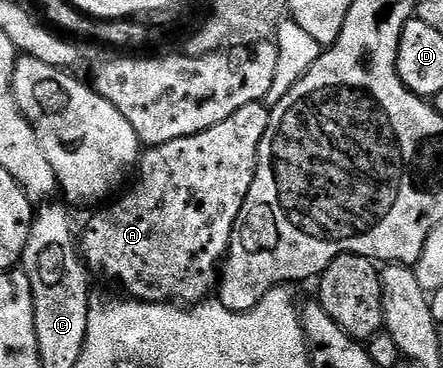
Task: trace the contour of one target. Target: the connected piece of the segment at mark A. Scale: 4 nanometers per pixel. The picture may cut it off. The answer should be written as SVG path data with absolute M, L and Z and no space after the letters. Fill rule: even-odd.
M263 102L245 104L245 108L237 108L229 120L205 128L205 132L146 147L137 163L139 179L132 184L131 191L120 193L111 202L116 201L112 206L107 204L96 209L83 234L81 230L81 253L88 267L112 278L127 293L124 295L136 302L194 304L208 301L216 293L235 221L255 179L261 140L270 119L270 109Z

